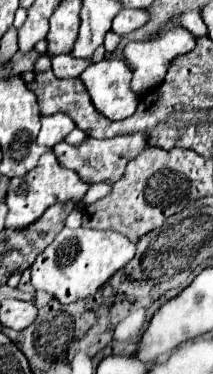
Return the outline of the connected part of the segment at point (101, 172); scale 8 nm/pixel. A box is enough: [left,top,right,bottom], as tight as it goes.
[54,134,148,184]

